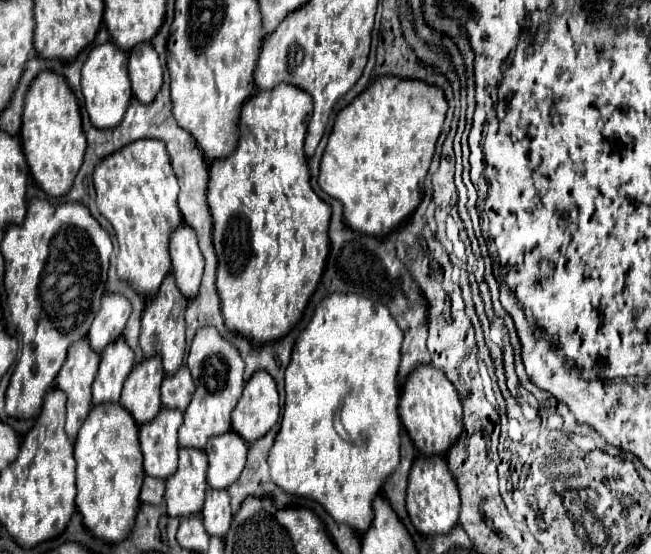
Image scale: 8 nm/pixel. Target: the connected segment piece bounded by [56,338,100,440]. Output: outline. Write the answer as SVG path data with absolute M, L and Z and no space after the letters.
M86 338L70 346L70 354L56 376L56 388L66 396L66 434L74 440L86 416L92 410L92 382L100 364L100 354L94 352Z

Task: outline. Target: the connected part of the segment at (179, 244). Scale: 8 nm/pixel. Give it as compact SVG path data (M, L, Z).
M182 224L170 238L170 256L172 256L172 274L176 278L178 290L190 300L198 296L204 256L198 246L198 238L190 226Z

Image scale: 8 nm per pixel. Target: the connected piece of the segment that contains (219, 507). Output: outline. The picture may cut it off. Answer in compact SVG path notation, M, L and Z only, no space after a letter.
M206 490L206 504L202 510L202 520L206 532L210 536L224 538L230 524L232 524L232 510L230 510L230 496L226 490Z

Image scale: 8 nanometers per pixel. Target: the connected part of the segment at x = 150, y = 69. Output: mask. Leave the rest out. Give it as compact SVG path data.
M142 42L130 50L130 80L134 96L150 104L162 88L162 66L152 42Z

